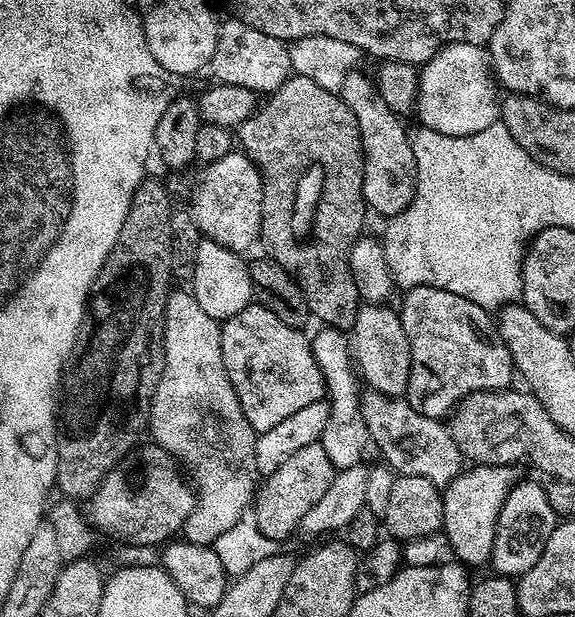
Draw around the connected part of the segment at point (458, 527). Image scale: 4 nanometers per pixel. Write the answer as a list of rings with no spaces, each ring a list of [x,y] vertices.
[[[474,465],[463,468],[456,480],[450,482],[442,493],[443,523],[441,532],[449,552],[454,552],[463,566],[482,565],[494,556],[496,527],[500,511],[510,490],[520,480],[518,465]]]

